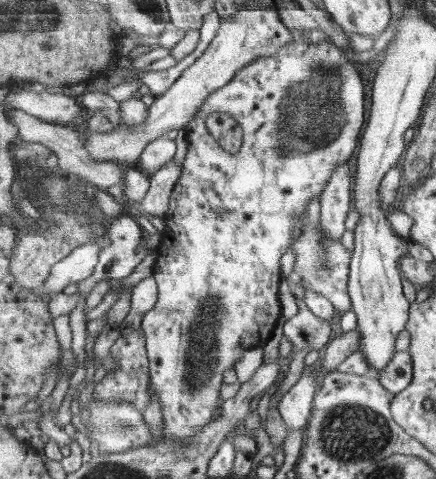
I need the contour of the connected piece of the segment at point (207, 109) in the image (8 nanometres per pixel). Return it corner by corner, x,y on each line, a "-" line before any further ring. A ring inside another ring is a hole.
299,39
299,41
294,41
288,44
287,47
281,48
280,52
277,54
267,57
267,58
259,58
255,65
247,65
242,70
237,72
237,76
225,87
218,89
217,92
214,92
210,98
206,100
206,103
202,106
202,110
196,114
196,117
188,124
188,128
186,131
186,140
188,141
188,152
186,154
186,158
184,160
183,168
182,168
182,176
179,178
175,189
173,189
171,195
171,201
169,202
169,211
167,211
167,215
163,218
167,224
167,230
162,232
161,240
158,246
158,252
160,253
160,257
157,259
157,264
154,266
154,278
158,284
159,290
159,300
158,303
155,305
153,310
146,312
144,319
142,320
142,327
143,330
147,333
147,350
150,356
150,369
151,369
151,376
152,376
152,384
154,385
154,390
159,395
163,414
164,414
164,434
166,438
173,438
174,446
175,441
181,440
188,440
189,442
192,436
196,436
205,427
211,425
211,423
215,422
215,420
220,415
221,409
221,386
223,386
223,378
225,378
225,372
229,370
229,368
235,368
235,364
243,358
243,354
247,352
247,350
251,350
251,348
255,348
257,346
263,346
269,338
271,338
271,334
273,334
273,330
275,330
275,326
277,326
277,322
279,322
279,318
282,315
282,304
279,300
279,290
280,284
283,280
281,275
281,256
289,250
292,246
294,240
299,236
299,233
302,231
303,223
303,216
306,215
307,205
313,198
321,200
322,192
327,188
327,184
329,184
329,180
331,180
331,176
335,174
335,170
343,164
343,162
347,162
349,158
351,158
351,154
355,152
355,148
357,148
357,144
360,144
359,138
361,138
361,132
363,132
363,126
365,126
365,88
363,88
363,82
361,82
361,75
357,71
355,67
355,62
352,58
352,55
348,54
344,49
339,48
336,44
329,43
326,41
321,41
316,44
310,44
307,50
304,49
303,46
303,39
-
214,112
227,112
230,114
240,125
241,128
244,130
244,138
243,138
243,147
239,150
239,153
235,155
231,155
227,153
227,150
223,148
223,145
220,144
219,141
215,139
215,136
212,136
210,130
206,126
206,119
210,118

